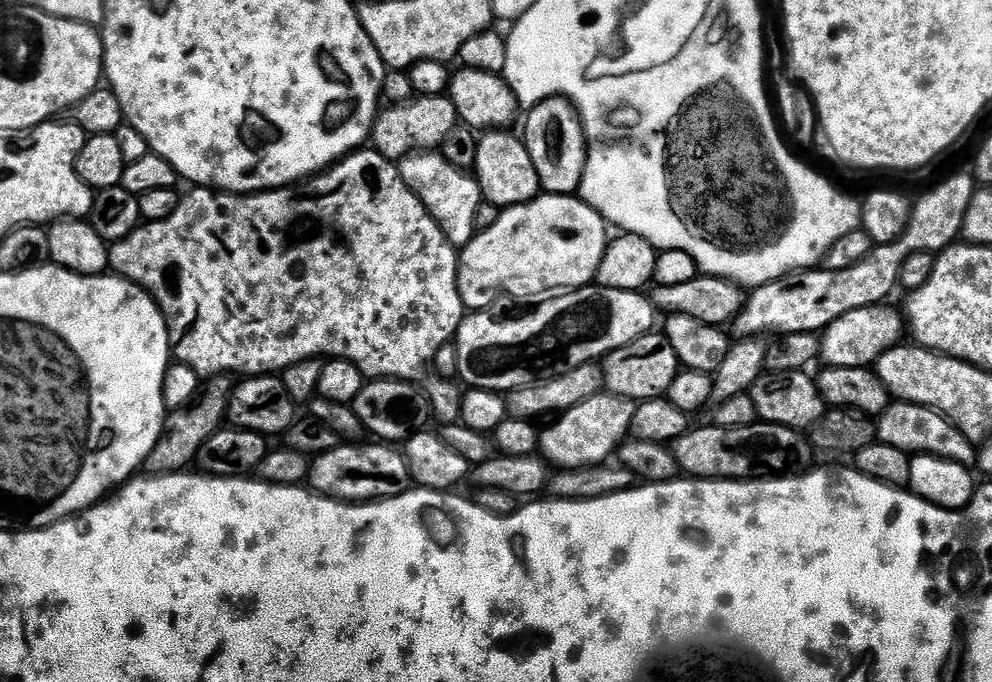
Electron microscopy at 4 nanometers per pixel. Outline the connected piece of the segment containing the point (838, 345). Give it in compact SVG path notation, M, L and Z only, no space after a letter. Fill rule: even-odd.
M873 304L871 308L850 310L834 323L823 329L819 359L829 368L866 368L875 365L882 354L901 343L900 335L906 332L906 320L894 309L884 304Z

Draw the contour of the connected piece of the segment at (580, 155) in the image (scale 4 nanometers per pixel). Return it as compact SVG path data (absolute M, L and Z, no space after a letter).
M551 96L545 100L539 100L537 104L527 109L528 121L524 124L522 139L526 150L530 154L530 162L534 162L534 170L538 170L541 189L553 196L570 196L579 189L584 177L584 167L588 161L588 150L584 139L584 125L580 122L580 113L576 105L563 96Z

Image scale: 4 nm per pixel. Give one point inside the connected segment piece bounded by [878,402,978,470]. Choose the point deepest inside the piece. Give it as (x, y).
(915, 429)

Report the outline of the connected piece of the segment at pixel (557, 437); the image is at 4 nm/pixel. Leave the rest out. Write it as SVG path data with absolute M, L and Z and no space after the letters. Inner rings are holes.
M601 394L586 398L578 406L559 417L557 424L549 426L538 436L538 448L549 465L565 468L591 468L605 463L608 455L615 453L632 431L632 419L637 401L624 396ZM625 435L625 436L624 436ZM544 451L544 452L543 452ZM556 464L556 465L555 465Z

